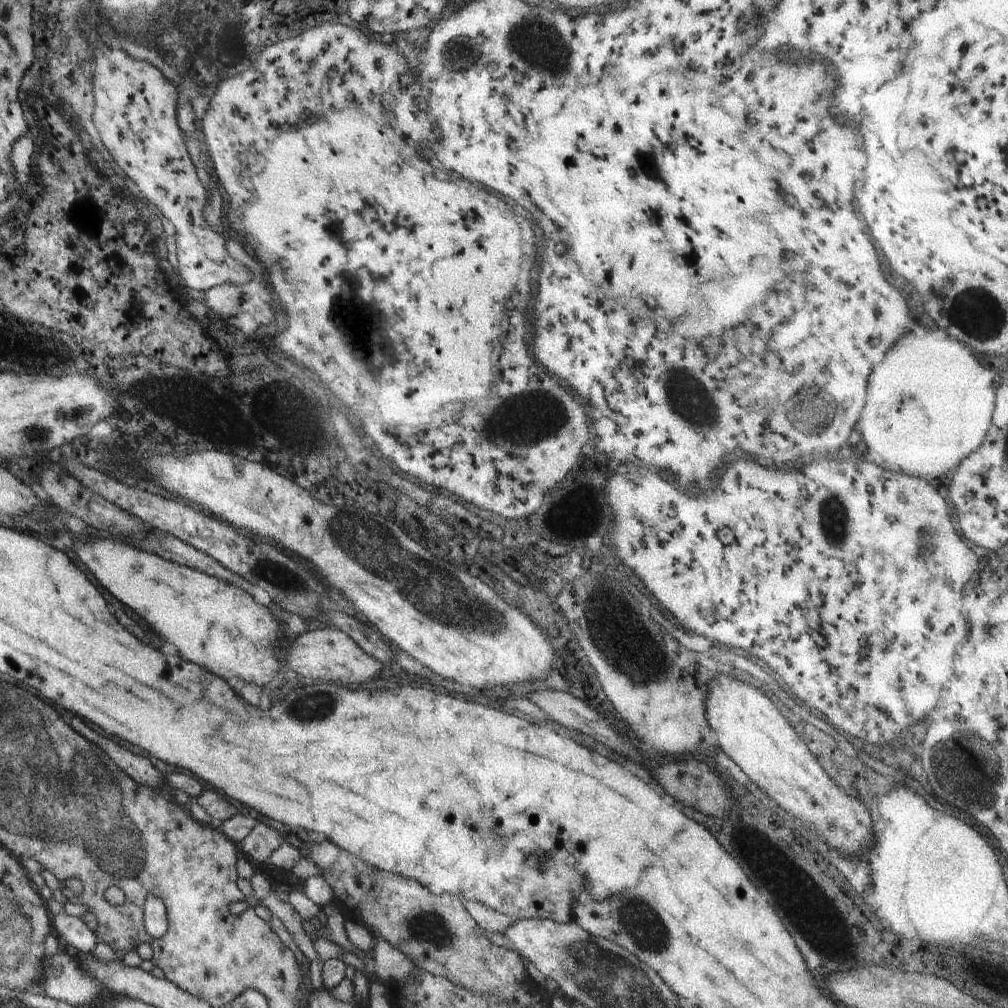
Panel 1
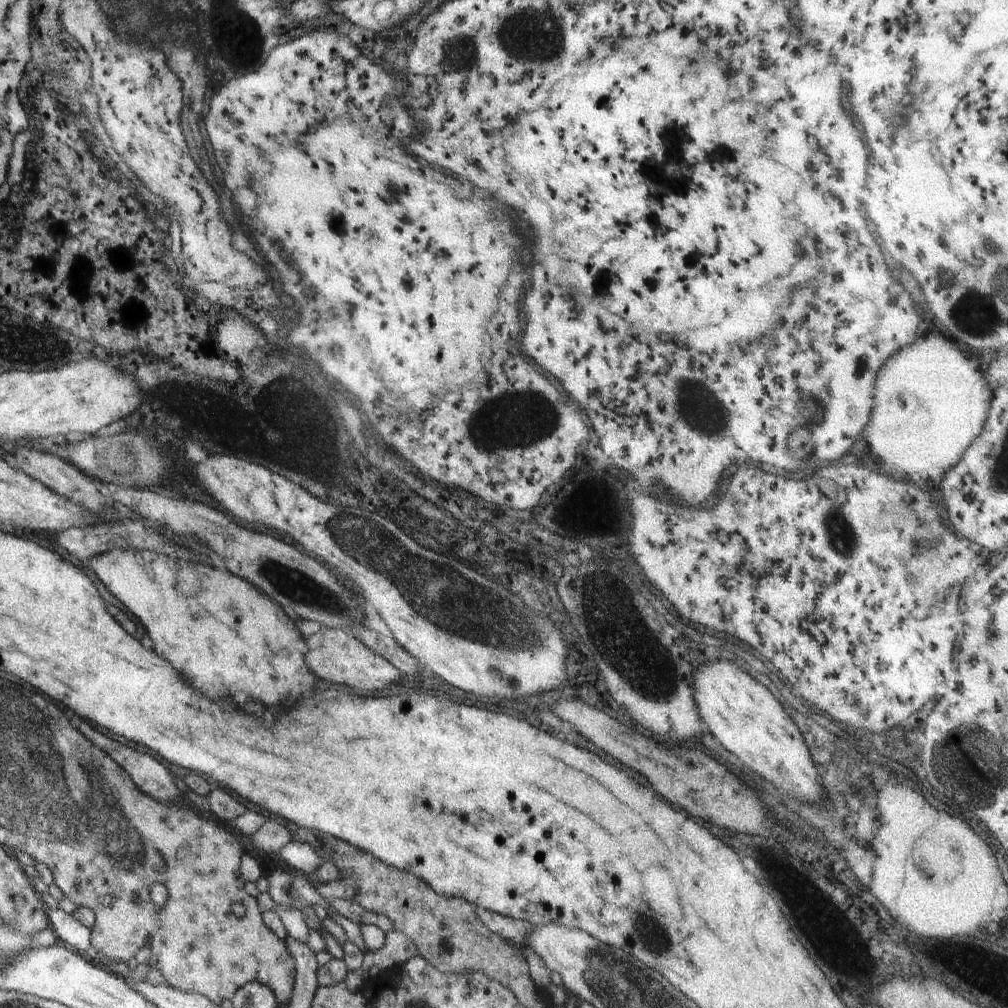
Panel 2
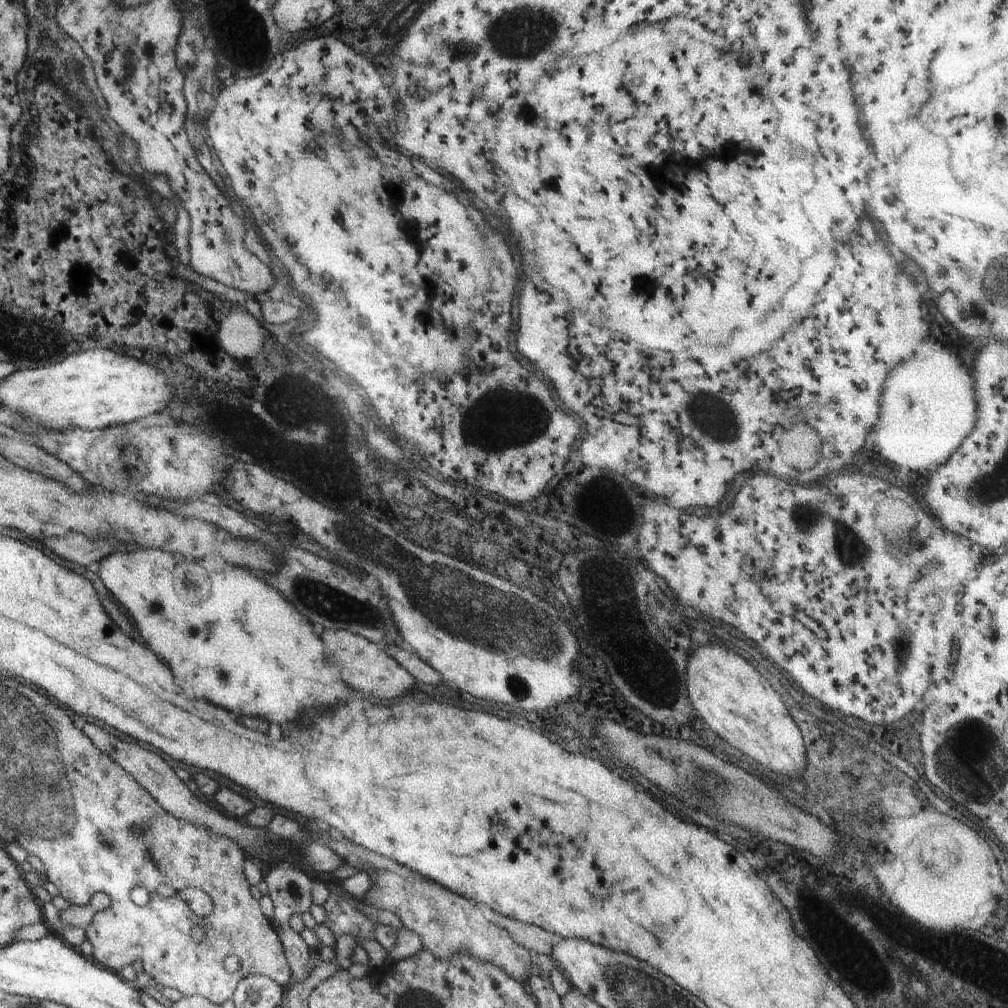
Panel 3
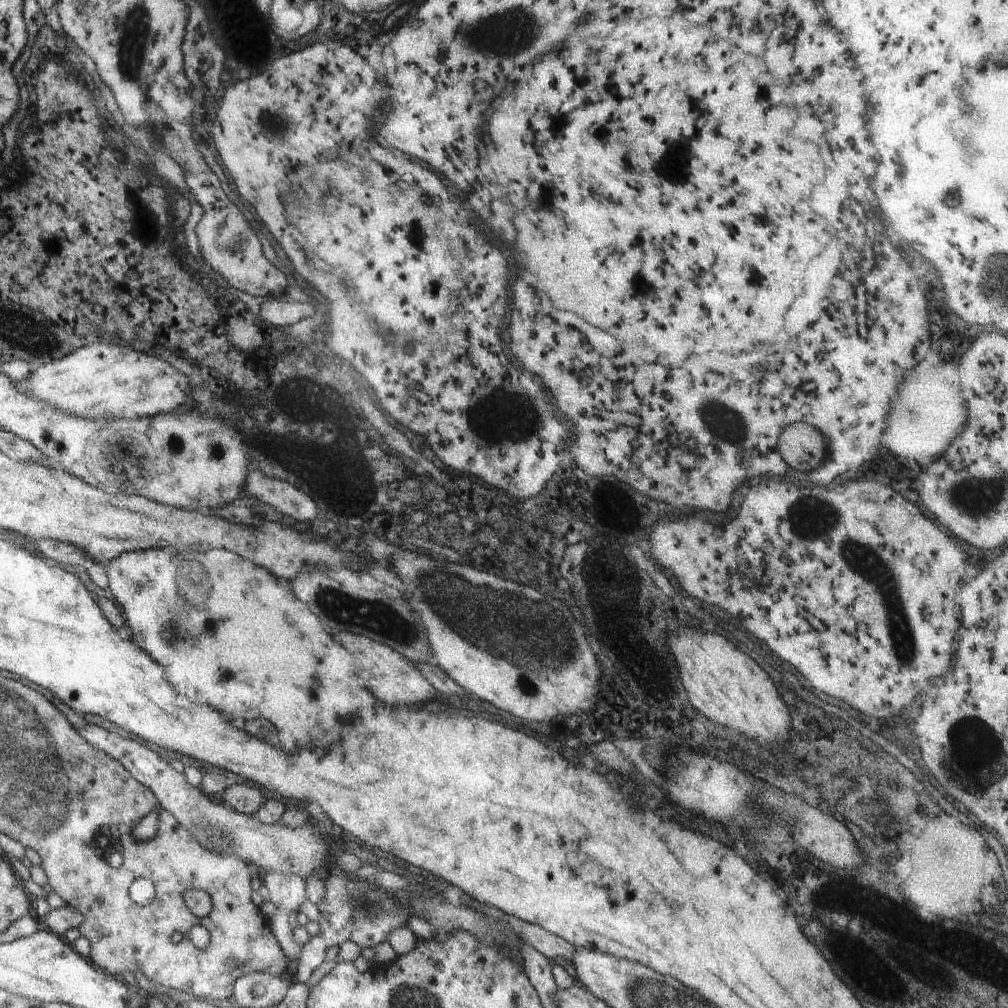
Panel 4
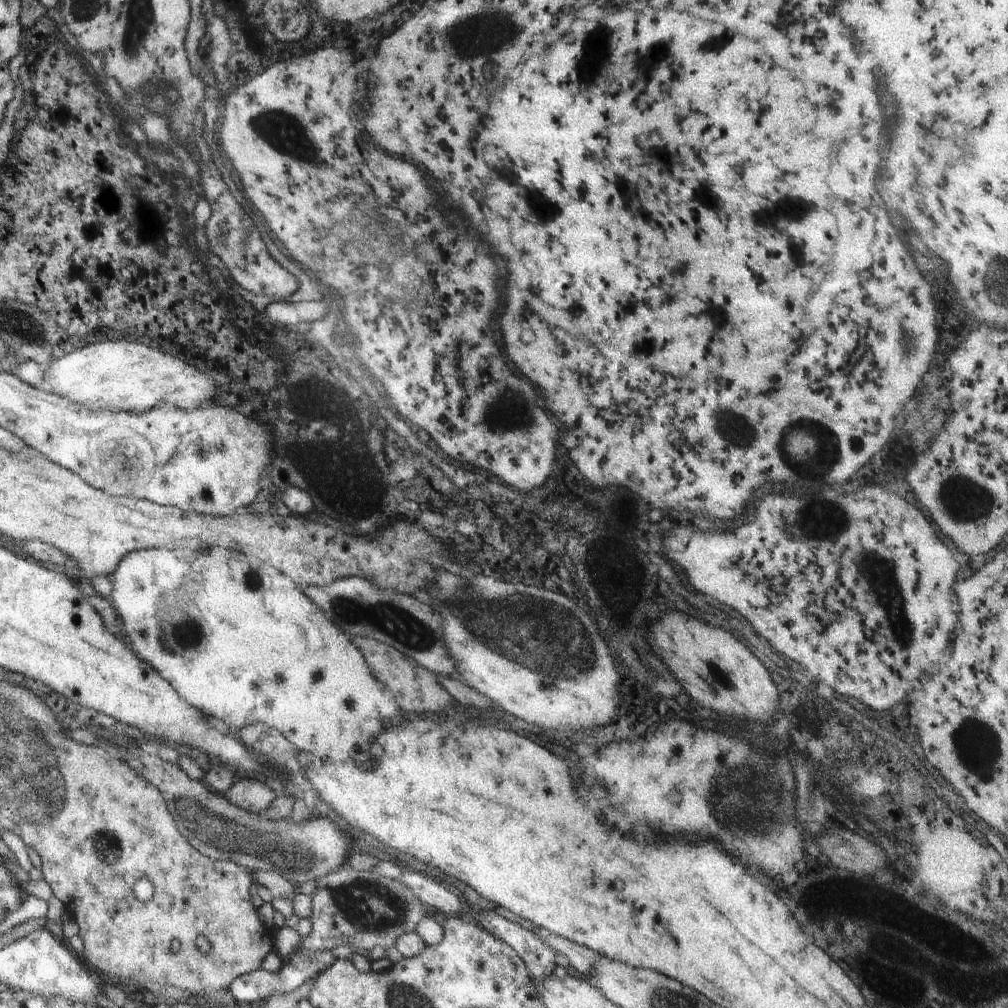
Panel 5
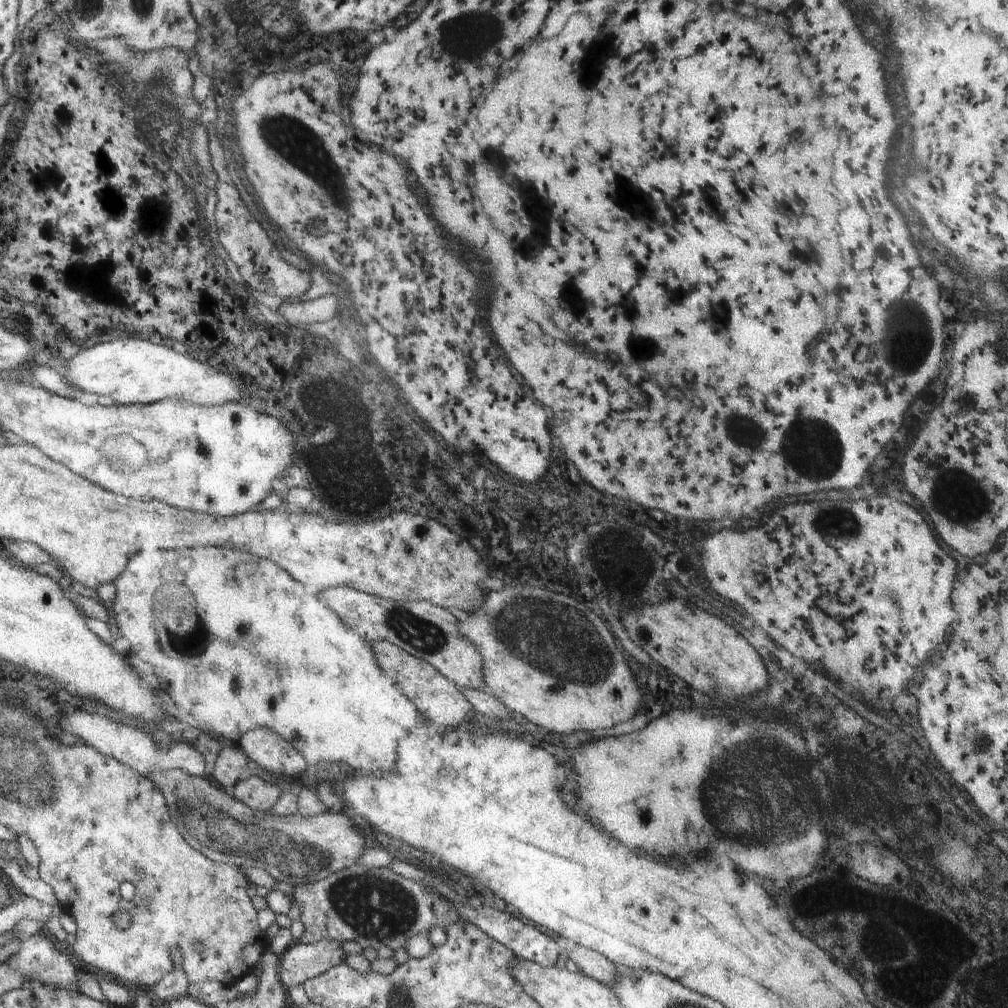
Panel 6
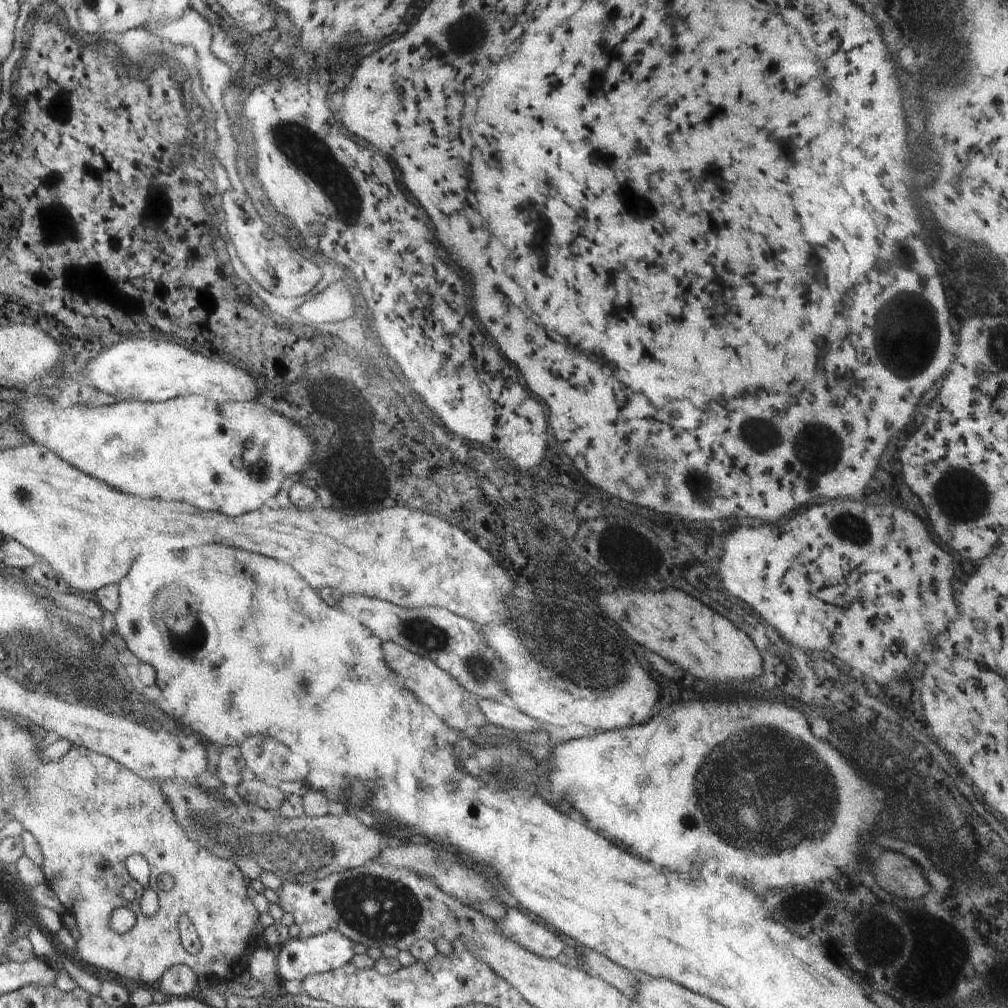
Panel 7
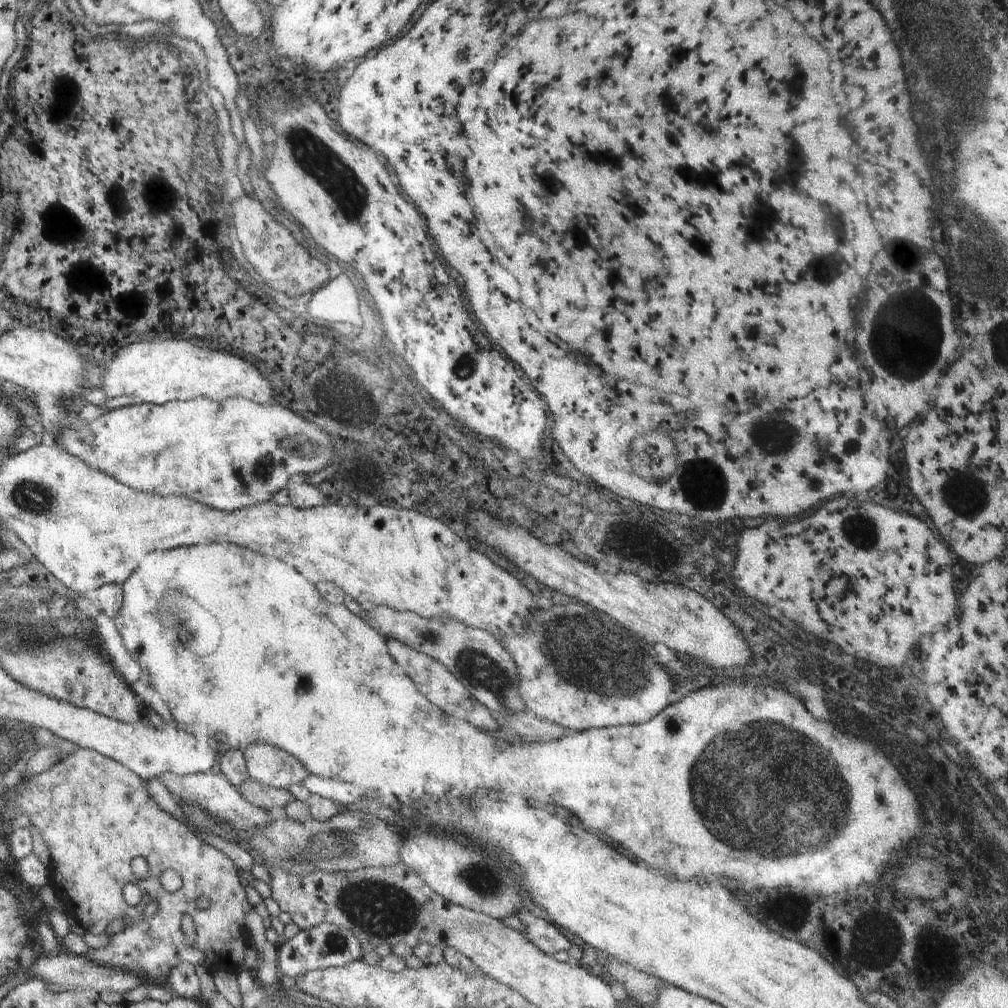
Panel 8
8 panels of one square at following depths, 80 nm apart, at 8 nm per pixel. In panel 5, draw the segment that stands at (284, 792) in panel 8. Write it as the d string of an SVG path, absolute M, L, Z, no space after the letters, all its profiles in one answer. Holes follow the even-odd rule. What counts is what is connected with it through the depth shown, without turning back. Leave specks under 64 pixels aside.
M240 776L228 789L228 801L244 810L261 813L276 798L274 789L254 776Z

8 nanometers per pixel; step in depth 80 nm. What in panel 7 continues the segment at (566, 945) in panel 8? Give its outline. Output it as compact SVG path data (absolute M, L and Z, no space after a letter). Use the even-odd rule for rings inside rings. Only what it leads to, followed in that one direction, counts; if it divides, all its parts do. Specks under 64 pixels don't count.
M507 907L504 922L496 923L500 930L514 942L520 943L526 950L544 957L555 959L566 944L544 924L532 921L516 907Z

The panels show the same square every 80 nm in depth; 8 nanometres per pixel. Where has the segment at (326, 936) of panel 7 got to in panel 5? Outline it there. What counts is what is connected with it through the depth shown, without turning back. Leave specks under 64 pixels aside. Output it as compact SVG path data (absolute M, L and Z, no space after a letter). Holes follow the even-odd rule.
M300 949L292 954L287 961L284 961L279 972L266 972L266 970L260 969L244 974L232 982L230 992L240 1005L251 1006L260 1002L260 1000L266 1000L270 994L286 994L296 990L306 980L316 976L318 972L326 971L336 960L332 950L312 954L312 952L302 952L302 949Z

